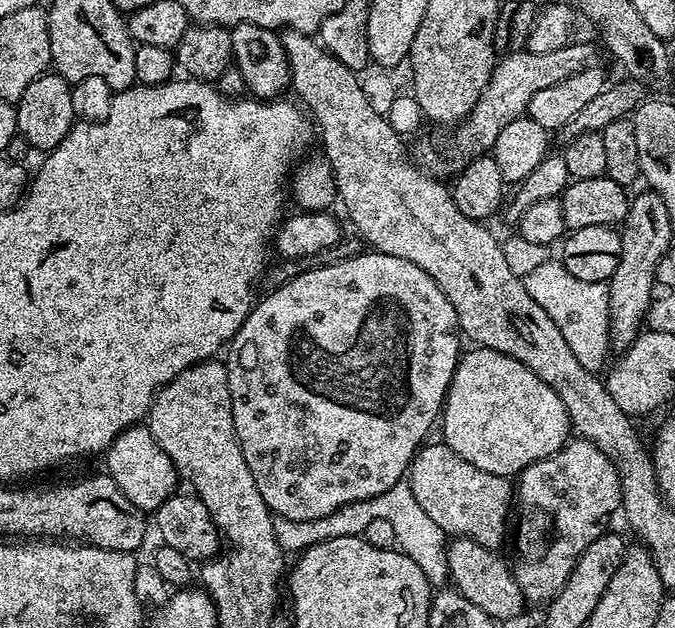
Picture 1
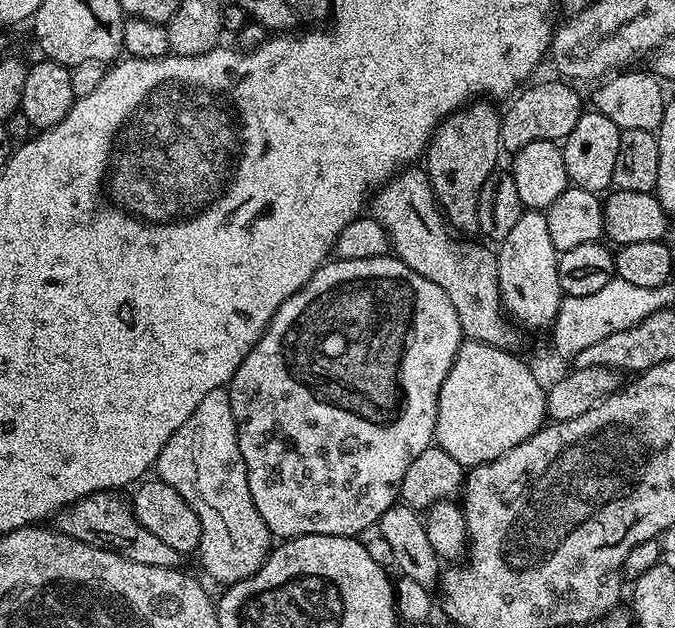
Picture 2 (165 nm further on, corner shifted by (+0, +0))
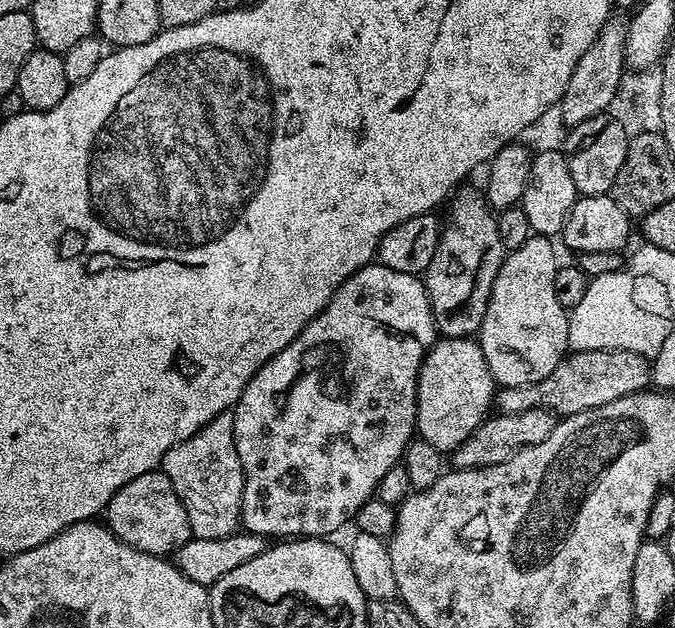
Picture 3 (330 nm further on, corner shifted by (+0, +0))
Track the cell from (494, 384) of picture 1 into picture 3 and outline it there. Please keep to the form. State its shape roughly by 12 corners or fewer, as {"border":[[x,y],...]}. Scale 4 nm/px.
{"border":[[437,339],[418,374],[416,432],[455,452],[498,385],[475,339]]}

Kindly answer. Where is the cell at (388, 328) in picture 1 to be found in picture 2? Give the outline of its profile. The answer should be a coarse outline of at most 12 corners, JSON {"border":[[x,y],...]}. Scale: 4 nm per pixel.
{"border":[[392,254],[329,259],[226,386],[273,537],[356,538],[464,339]]}

